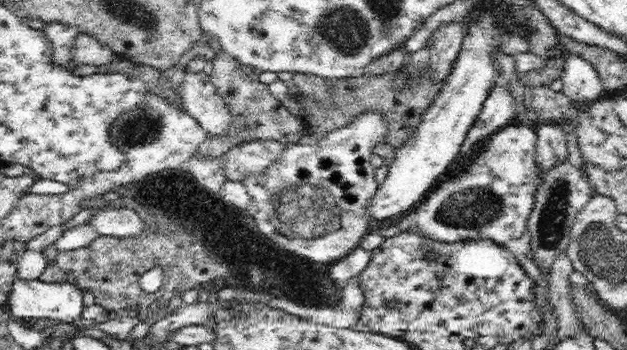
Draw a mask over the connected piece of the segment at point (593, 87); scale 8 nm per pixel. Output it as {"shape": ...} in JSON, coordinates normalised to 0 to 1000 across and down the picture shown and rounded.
{"shape":[[[903,151],[898,157],[898,209],[895,211],[895,231],[898,231],[898,257],[904,277],[912,280],[919,297],[933,297],[952,286],[959,274],[960,251],[959,223],[951,203],[951,194],[936,174],[936,169],[914,151]]]}

